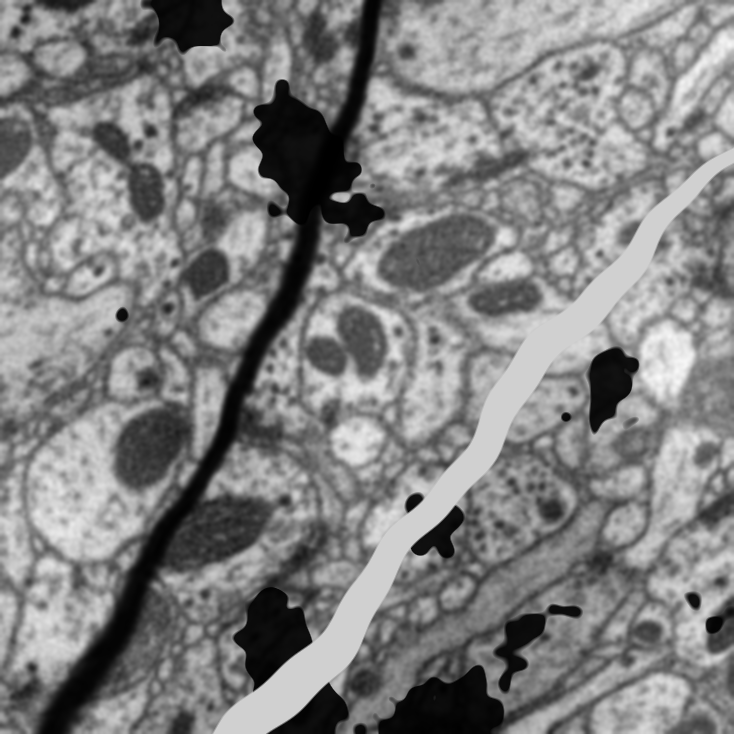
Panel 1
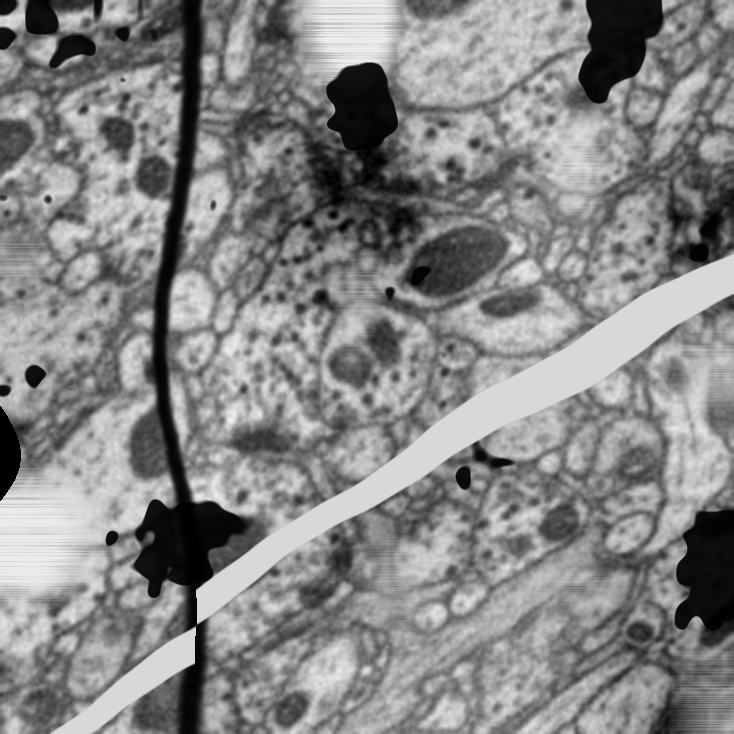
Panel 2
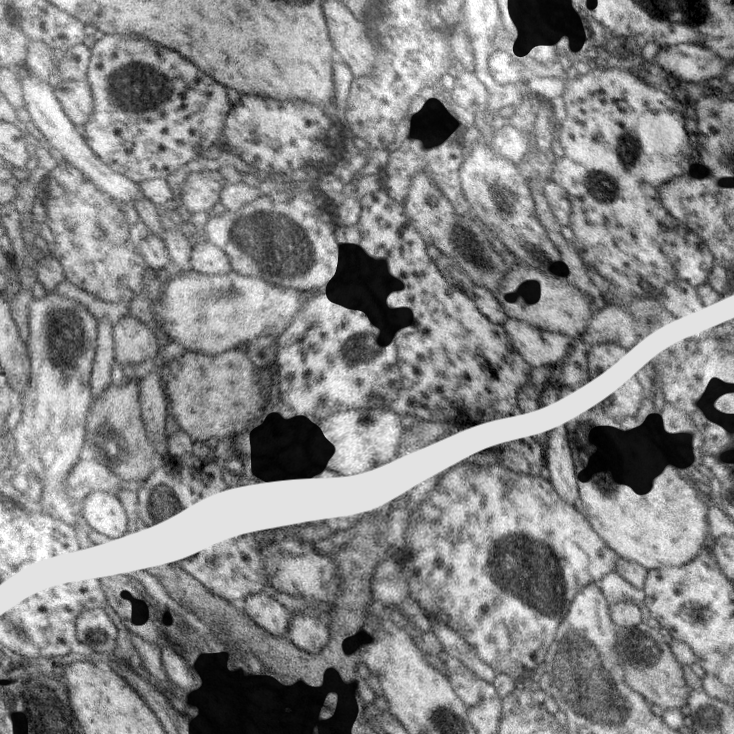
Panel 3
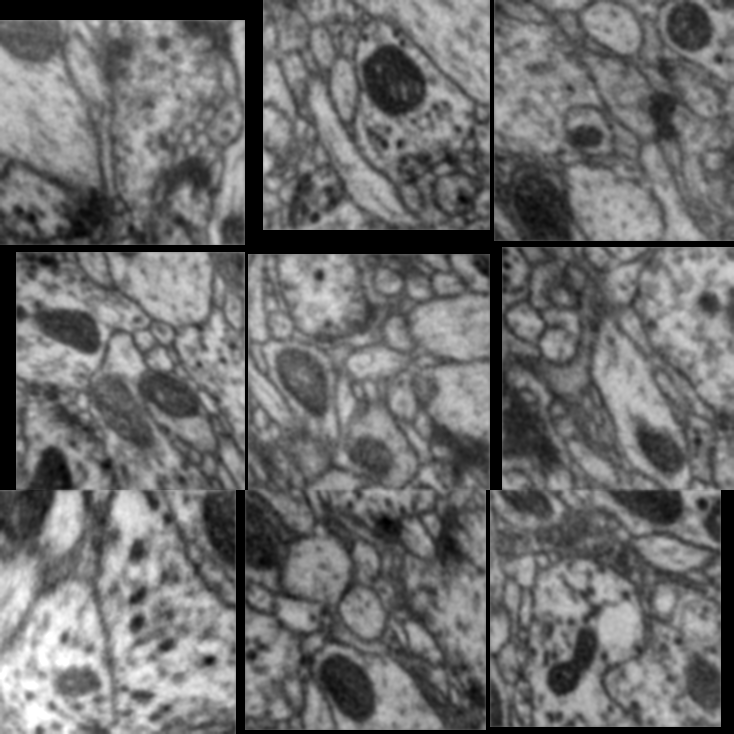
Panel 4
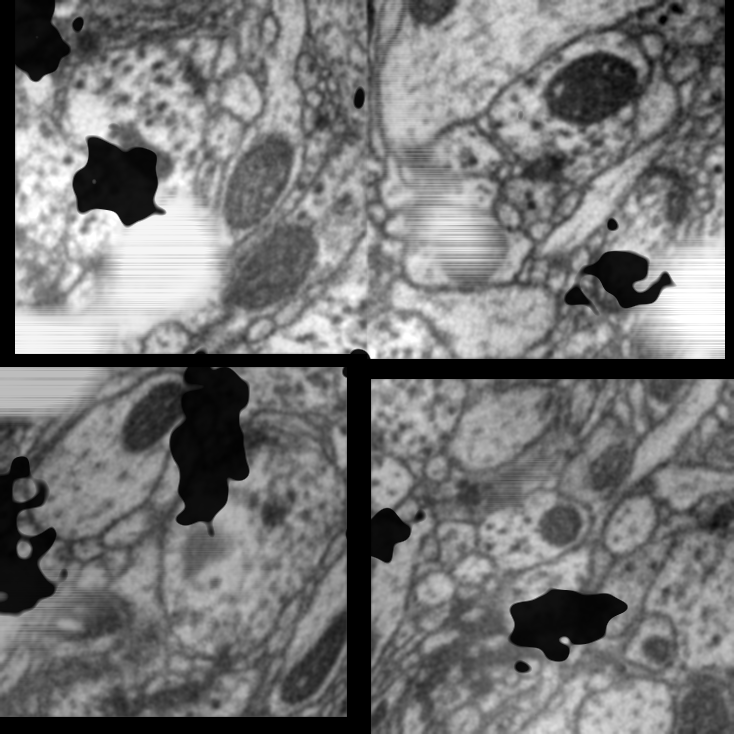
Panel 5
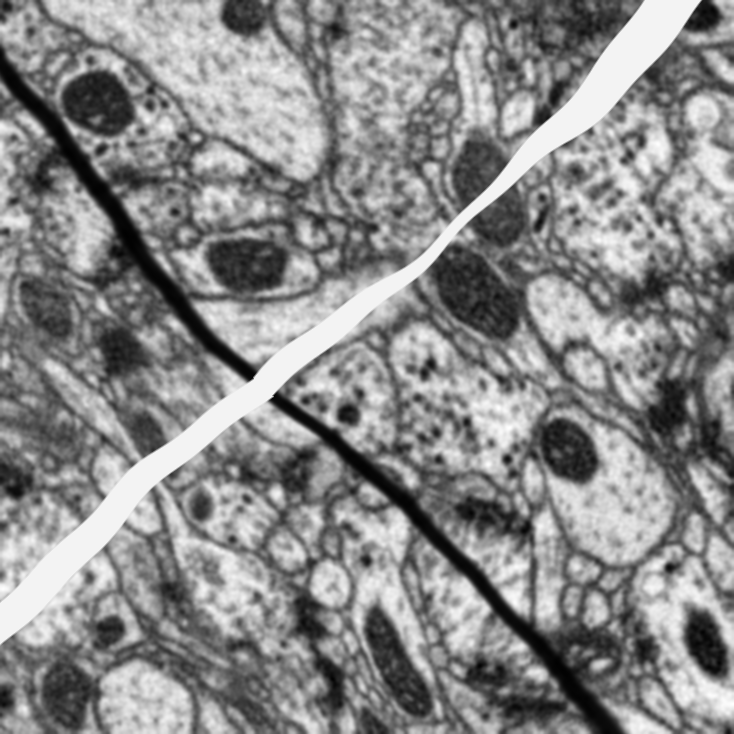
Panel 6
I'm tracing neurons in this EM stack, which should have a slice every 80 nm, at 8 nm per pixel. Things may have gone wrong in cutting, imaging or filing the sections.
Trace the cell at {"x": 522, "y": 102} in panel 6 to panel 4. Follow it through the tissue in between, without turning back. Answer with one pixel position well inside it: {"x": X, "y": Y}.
{"x": 495, "y": 630}

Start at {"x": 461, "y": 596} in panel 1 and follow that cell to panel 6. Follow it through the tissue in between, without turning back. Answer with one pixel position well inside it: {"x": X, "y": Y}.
{"x": 286, "y": 552}

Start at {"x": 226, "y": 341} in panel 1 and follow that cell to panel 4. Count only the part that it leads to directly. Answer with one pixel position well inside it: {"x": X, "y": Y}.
{"x": 319, "y": 569}

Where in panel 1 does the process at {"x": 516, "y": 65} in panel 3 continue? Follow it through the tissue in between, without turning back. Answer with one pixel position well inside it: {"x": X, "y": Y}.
{"x": 245, "y": 82}

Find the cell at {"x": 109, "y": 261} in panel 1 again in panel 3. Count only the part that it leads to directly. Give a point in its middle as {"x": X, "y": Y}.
{"x": 680, "y": 300}

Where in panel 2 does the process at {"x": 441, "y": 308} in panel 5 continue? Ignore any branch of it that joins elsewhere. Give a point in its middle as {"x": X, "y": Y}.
{"x": 505, "y": 323}

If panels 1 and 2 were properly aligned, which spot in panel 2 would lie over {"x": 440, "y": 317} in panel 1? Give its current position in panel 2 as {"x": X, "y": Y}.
{"x": 459, "y": 326}

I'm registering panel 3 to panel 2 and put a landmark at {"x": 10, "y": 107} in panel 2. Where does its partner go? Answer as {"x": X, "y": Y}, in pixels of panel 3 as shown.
{"x": 730, "y": 120}

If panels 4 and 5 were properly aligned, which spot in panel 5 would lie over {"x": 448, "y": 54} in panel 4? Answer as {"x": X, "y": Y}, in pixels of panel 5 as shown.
{"x": 508, "y": 61}

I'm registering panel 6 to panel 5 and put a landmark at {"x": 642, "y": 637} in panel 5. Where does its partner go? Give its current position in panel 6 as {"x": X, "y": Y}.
{"x": 126, "y": 619}

